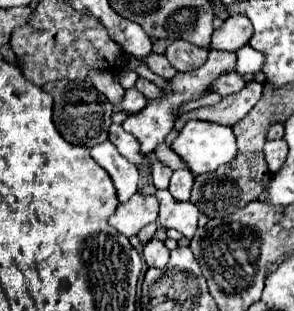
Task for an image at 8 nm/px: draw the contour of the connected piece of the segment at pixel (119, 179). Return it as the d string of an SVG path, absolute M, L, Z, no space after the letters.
M106 140L104 144L98 144L96 148L90 148L90 156L110 174L118 202L126 202L132 194L138 190L138 168L136 164L128 162L116 146Z

